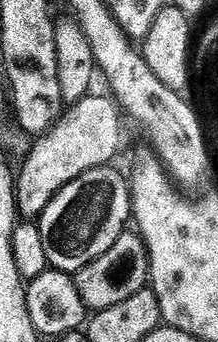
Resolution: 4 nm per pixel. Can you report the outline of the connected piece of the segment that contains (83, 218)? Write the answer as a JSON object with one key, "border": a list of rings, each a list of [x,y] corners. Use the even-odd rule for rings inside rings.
{"border":[[[100,165],[87,171],[47,203],[39,218],[43,248],[47,251],[50,266],[64,273],[76,275],[87,263],[99,259],[119,235],[126,232],[131,221],[131,185],[109,165]]]}

